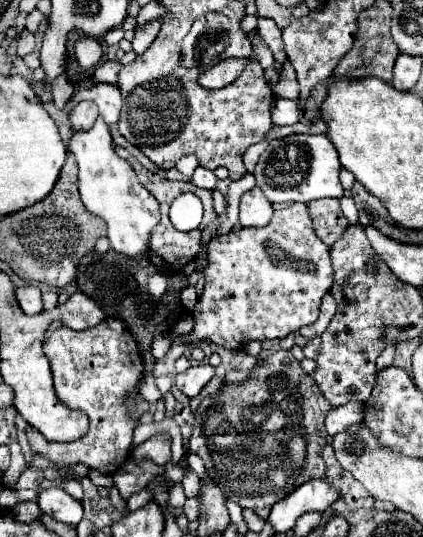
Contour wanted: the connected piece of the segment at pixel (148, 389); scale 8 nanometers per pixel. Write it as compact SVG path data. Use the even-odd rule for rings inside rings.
M145 376L145 378L143 378L141 394L143 394L143 398L145 398L147 402L157 402L157 400L161 400L161 398L163 398L163 396L161 396L161 392L157 390L155 382L153 382L153 376Z

